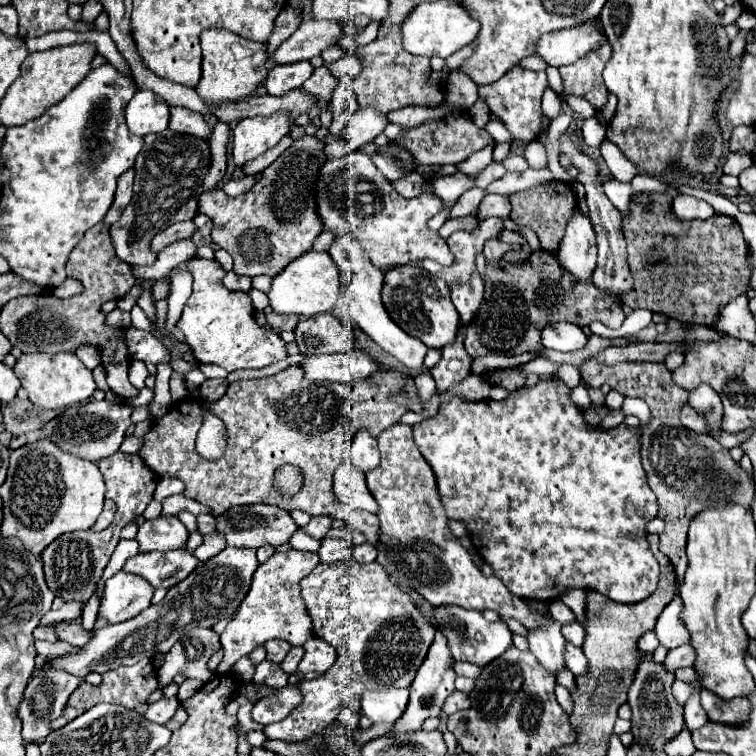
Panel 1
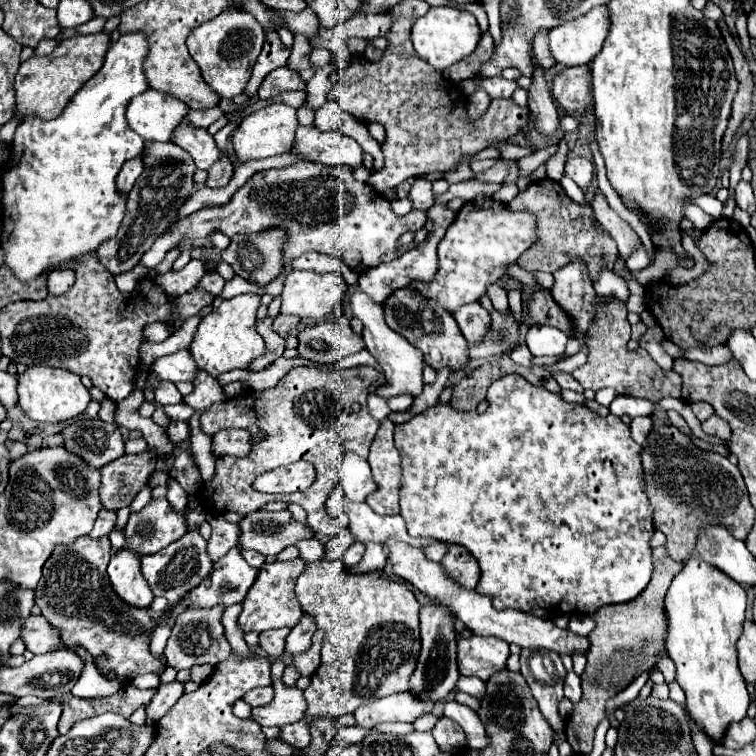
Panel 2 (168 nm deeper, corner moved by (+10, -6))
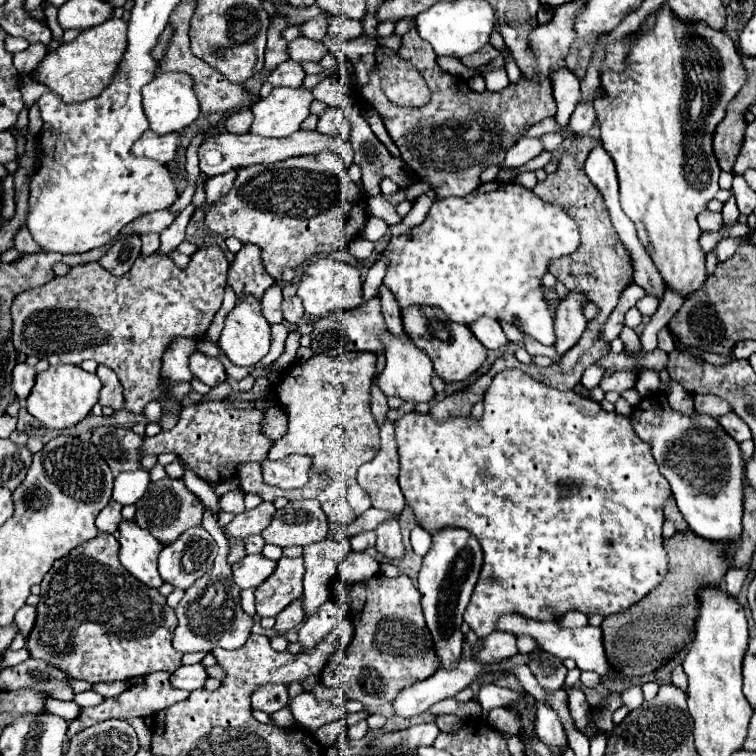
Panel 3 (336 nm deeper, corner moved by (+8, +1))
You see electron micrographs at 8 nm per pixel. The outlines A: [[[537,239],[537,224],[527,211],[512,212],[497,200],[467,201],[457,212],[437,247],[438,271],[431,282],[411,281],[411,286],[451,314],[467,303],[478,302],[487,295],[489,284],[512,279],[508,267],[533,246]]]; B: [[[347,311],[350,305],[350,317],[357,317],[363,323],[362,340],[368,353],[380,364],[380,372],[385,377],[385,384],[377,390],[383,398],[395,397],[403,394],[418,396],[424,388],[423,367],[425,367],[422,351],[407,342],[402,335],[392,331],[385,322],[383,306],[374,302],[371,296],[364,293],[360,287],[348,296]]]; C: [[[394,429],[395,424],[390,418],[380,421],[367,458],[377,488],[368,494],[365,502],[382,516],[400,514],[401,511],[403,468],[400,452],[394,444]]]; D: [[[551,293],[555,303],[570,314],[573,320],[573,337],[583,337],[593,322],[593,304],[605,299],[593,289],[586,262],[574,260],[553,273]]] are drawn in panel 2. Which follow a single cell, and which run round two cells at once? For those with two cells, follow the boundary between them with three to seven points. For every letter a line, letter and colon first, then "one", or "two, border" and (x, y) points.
A: one
B: one
C: one
D: one

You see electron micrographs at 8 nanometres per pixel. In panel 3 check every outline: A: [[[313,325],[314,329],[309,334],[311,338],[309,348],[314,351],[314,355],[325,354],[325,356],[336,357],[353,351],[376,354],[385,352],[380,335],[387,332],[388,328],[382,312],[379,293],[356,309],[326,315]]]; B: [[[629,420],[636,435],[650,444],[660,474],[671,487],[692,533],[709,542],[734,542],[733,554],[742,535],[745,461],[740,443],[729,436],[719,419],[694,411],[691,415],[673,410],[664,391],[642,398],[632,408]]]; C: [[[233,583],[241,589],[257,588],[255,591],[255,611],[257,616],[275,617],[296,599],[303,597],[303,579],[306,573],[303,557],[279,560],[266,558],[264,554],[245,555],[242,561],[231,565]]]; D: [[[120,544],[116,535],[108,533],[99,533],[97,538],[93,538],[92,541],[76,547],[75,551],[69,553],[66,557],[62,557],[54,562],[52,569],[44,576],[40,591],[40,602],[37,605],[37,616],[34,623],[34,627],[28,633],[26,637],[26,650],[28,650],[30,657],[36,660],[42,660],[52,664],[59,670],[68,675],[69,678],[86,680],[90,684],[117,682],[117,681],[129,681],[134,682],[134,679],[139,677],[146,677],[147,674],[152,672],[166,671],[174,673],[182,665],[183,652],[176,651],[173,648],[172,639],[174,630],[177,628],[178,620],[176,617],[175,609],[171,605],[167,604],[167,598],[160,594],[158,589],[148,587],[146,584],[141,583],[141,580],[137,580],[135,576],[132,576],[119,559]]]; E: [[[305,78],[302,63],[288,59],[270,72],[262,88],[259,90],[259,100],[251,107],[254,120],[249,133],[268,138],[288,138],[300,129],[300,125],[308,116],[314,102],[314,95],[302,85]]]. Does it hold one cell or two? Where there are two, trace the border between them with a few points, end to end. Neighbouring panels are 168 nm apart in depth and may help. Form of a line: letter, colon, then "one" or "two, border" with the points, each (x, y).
A: one
B: one
C: two, border (277, 560), (273, 571), (256, 587)
D: one
E: two, border (302, 87), (279, 86), (266, 97), (259, 97)

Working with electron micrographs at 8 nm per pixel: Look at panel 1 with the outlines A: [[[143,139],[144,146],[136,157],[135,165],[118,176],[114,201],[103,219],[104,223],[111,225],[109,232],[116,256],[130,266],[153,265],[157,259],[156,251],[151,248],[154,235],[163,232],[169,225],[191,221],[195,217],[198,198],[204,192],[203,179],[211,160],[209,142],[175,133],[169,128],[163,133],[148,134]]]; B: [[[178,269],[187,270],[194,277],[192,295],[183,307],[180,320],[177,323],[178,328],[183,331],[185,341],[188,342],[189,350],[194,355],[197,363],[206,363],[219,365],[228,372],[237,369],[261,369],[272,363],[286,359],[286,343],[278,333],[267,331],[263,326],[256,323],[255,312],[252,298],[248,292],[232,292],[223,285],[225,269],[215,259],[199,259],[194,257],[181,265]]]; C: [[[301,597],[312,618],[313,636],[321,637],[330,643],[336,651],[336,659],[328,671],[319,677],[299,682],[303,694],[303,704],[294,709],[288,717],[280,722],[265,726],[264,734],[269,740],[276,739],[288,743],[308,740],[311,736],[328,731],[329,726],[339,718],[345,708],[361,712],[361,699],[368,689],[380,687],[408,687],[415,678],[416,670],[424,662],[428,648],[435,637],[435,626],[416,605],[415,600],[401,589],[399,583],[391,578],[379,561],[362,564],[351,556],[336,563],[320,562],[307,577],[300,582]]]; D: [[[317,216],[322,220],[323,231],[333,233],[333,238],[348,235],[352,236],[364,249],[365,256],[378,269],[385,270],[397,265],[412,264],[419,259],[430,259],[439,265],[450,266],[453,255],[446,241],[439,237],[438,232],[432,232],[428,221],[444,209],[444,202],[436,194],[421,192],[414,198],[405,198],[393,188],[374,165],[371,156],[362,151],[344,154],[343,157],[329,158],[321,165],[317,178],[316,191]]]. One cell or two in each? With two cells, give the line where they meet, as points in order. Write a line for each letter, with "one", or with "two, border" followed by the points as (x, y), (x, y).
A: two, border (134, 166), (134, 179), (130, 200), (112, 225)
B: one
C: one
D: one

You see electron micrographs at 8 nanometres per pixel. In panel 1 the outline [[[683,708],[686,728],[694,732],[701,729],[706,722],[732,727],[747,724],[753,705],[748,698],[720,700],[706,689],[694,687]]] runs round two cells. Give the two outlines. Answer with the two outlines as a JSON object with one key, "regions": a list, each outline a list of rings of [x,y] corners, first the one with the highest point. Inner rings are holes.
{"regions":[[[[694,687],[686,704],[683,705],[686,728],[691,732],[701,729],[706,722],[709,722],[706,711],[701,705],[700,692],[700,687]]],[[[701,689],[699,695],[701,695],[701,705],[706,711],[709,722],[732,727],[747,724],[753,709],[748,698],[720,700],[706,689]]]]}

